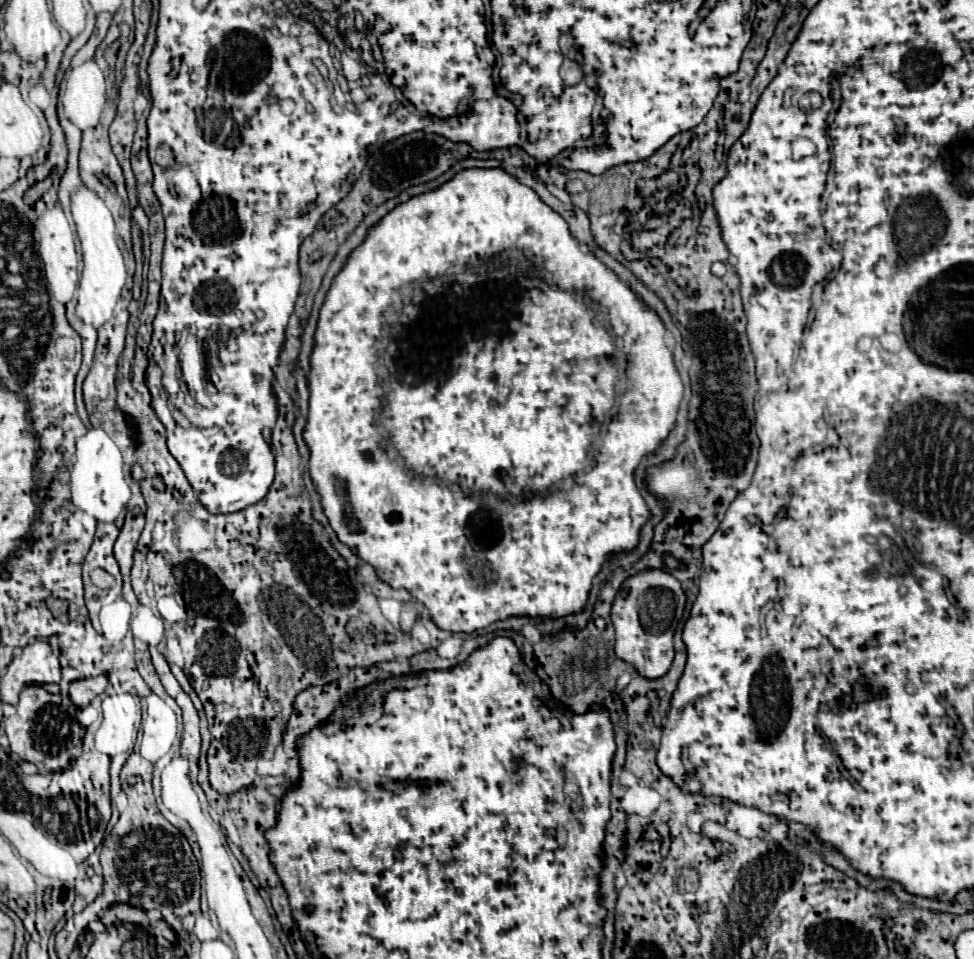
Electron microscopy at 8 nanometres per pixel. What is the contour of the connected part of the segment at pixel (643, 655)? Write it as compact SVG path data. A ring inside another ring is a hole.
M642 569L636 575L628 577L612 603L612 623L616 629L616 655L632 663L640 675L648 679L656 679L668 673L674 659L674 631L678 621L682 619L686 605L686 595L680 587L680 581L662 571L662 569Z

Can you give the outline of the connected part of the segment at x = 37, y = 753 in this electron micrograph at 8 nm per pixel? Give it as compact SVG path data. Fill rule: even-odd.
M28 685L20 693L20 703L16 709L18 709L16 715L4 721L6 737L10 741L10 751L20 759L34 763L40 771L50 773L50 771L66 769L82 745L76 707L64 705L60 695L52 695L44 691L40 685Z

